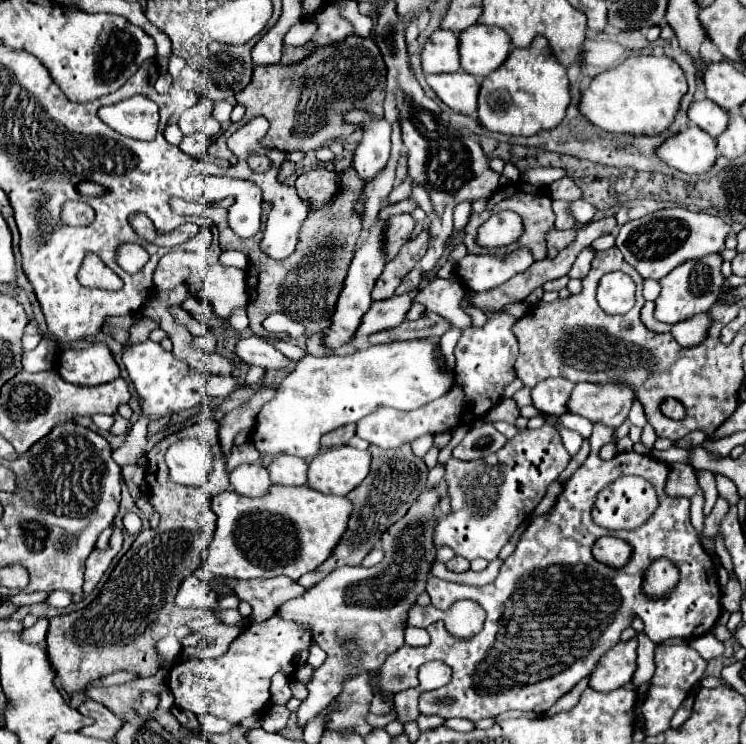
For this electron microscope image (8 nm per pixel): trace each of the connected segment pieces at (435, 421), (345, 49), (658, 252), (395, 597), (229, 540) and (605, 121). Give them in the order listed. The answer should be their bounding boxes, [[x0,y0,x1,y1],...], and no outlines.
[[356,312,518,450],[236,34,386,154],[616,208,730,280],[278,486,444,726],[206,486,352,582],[578,56,688,136]]

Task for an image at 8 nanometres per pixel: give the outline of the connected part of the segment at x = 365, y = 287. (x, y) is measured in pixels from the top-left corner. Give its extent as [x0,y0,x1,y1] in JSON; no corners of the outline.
[324,222,384,352]

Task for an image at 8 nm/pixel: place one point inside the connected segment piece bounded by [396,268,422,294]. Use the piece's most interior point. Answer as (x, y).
(412, 279)

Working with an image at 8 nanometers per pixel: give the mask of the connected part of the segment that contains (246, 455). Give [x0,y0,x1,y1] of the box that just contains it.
[226,442,260,472]

